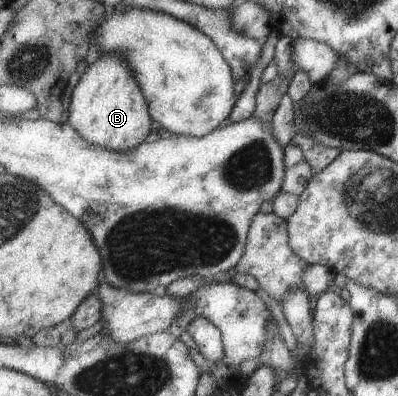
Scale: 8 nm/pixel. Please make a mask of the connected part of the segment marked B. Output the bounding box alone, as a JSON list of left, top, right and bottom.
[67,54,152,151]

